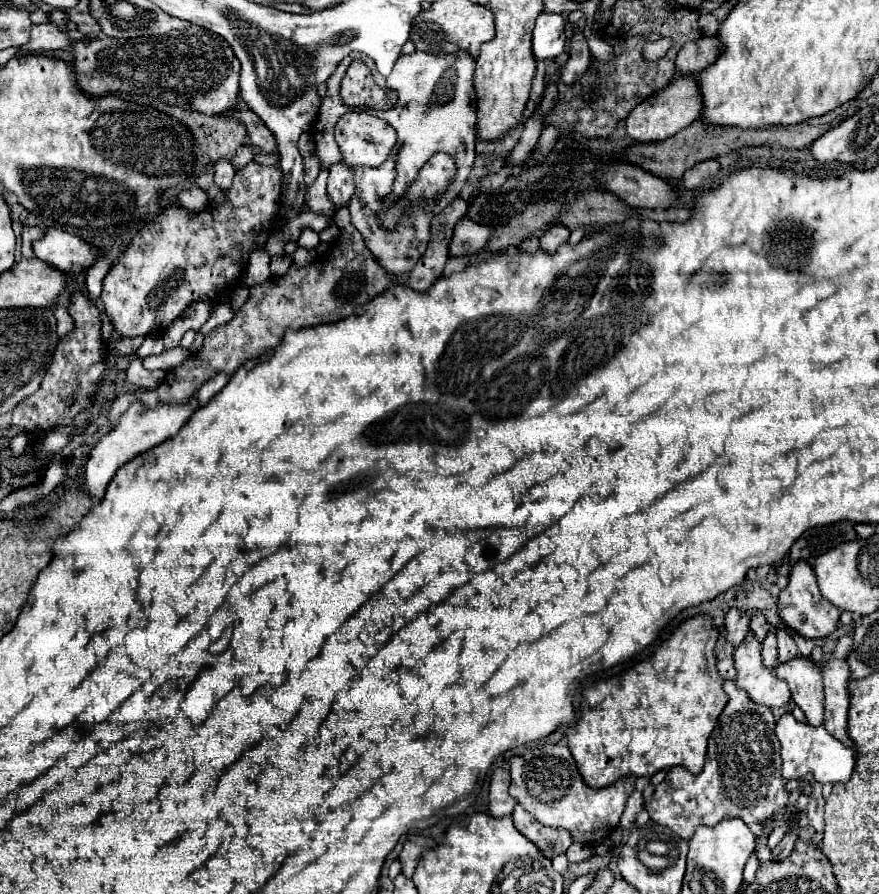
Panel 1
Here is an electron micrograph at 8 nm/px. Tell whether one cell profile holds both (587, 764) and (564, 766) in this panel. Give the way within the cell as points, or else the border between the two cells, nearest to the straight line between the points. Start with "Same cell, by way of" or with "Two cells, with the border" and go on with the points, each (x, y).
Two cells, with the border (564, 740), (567, 741), (568, 748), (576, 761), (578, 772), (582, 775), (584, 782), (590, 788), (601, 789)

